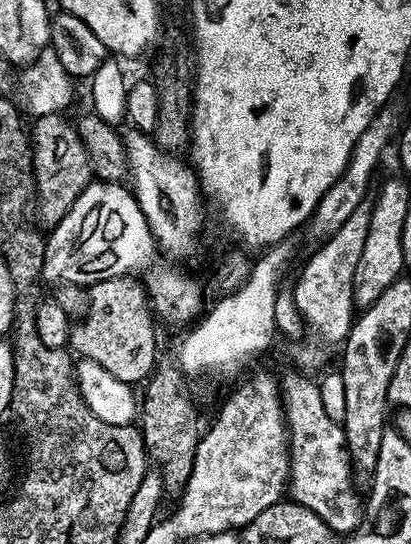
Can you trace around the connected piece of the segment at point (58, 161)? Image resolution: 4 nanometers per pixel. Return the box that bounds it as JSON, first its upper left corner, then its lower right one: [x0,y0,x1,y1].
[30,113,92,231]

